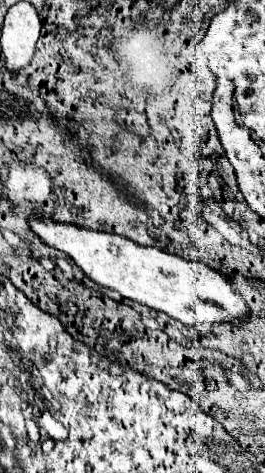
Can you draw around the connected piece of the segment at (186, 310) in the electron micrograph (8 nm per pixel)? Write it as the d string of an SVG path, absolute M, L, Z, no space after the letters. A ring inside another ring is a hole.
M34 213L28 219L28 227L34 235L40 237L44 245L66 253L98 285L118 291L122 297L144 303L186 325L204 325L204 323L222 323L222 321L240 323L248 313L244 301L234 293L228 279L204 263L188 261L164 253L162 249L156 247L136 245L134 241L120 237L116 233L92 231L76 227L72 223L52 221L46 219L42 213Z

